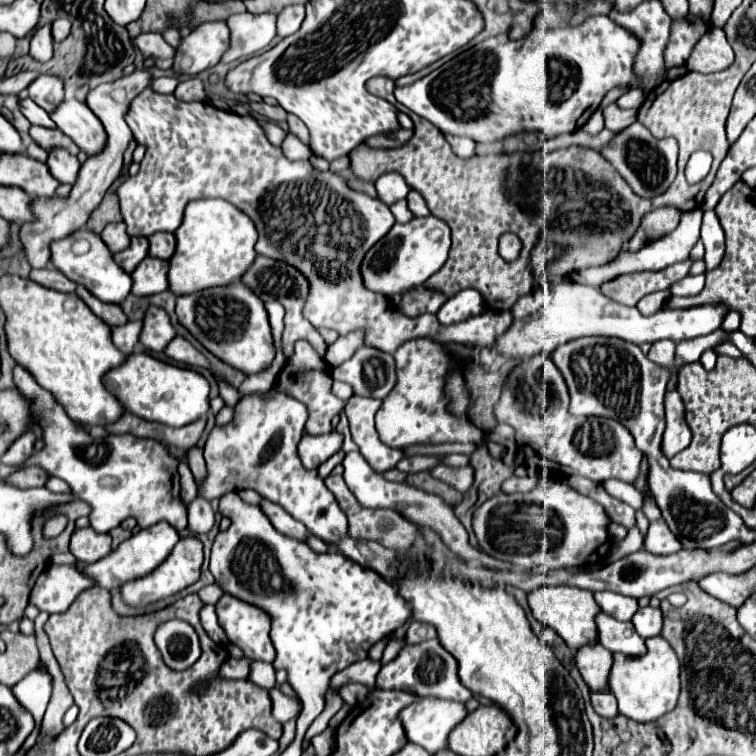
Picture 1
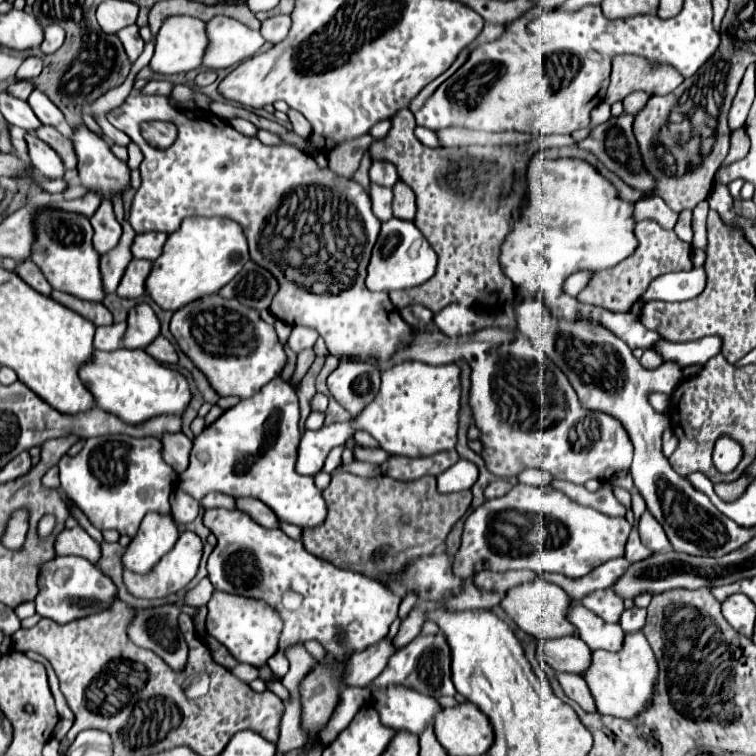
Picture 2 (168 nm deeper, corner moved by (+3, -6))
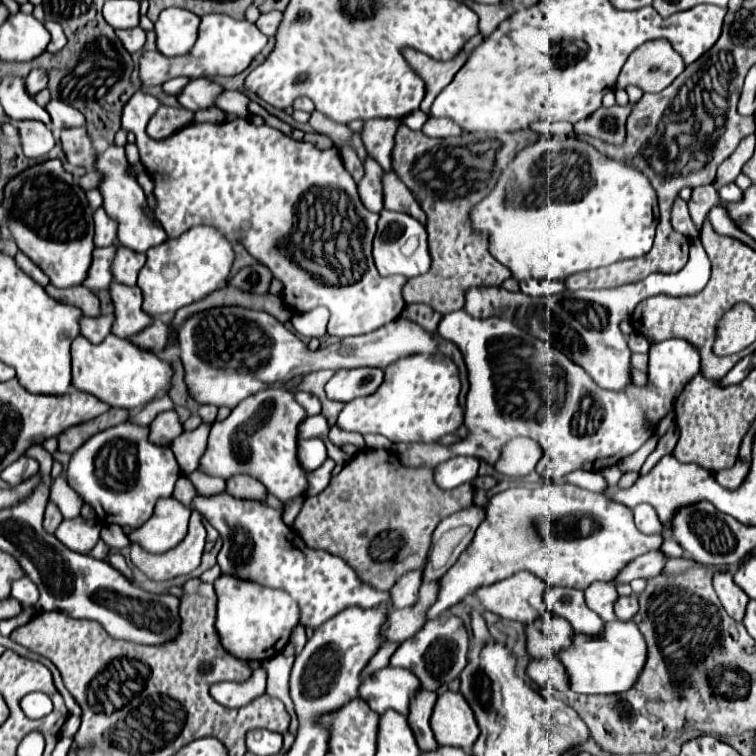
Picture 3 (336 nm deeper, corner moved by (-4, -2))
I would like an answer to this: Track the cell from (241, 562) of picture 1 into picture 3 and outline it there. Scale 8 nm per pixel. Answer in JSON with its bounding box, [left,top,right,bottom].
[192,493,390,629]

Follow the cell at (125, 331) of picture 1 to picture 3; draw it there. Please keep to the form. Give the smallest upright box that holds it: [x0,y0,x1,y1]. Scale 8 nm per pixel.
[82,315,114,343]

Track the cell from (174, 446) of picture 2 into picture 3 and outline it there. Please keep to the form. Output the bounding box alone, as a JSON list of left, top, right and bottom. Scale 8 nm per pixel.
[150,411,184,447]

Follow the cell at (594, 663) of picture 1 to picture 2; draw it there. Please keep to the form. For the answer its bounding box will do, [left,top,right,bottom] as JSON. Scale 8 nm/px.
[537,635,591,675]

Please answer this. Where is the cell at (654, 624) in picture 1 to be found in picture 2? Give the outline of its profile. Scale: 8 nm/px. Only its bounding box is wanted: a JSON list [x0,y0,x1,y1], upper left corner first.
[619,607,647,633]

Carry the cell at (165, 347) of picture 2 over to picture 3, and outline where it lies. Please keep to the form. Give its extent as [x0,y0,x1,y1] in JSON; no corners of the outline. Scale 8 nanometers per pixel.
[132,319,170,355]

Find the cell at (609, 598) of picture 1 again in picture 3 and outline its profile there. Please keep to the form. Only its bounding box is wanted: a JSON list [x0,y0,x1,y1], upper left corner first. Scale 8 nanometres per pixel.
[586,583,618,621]

